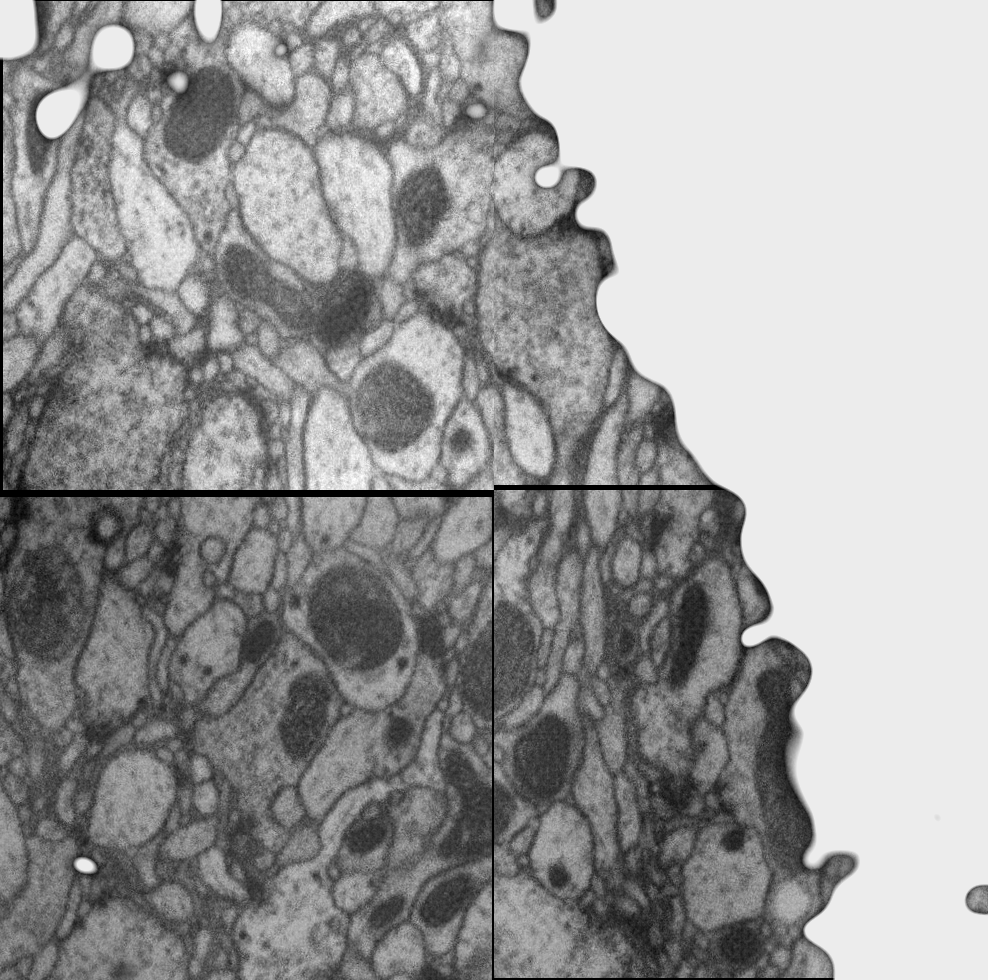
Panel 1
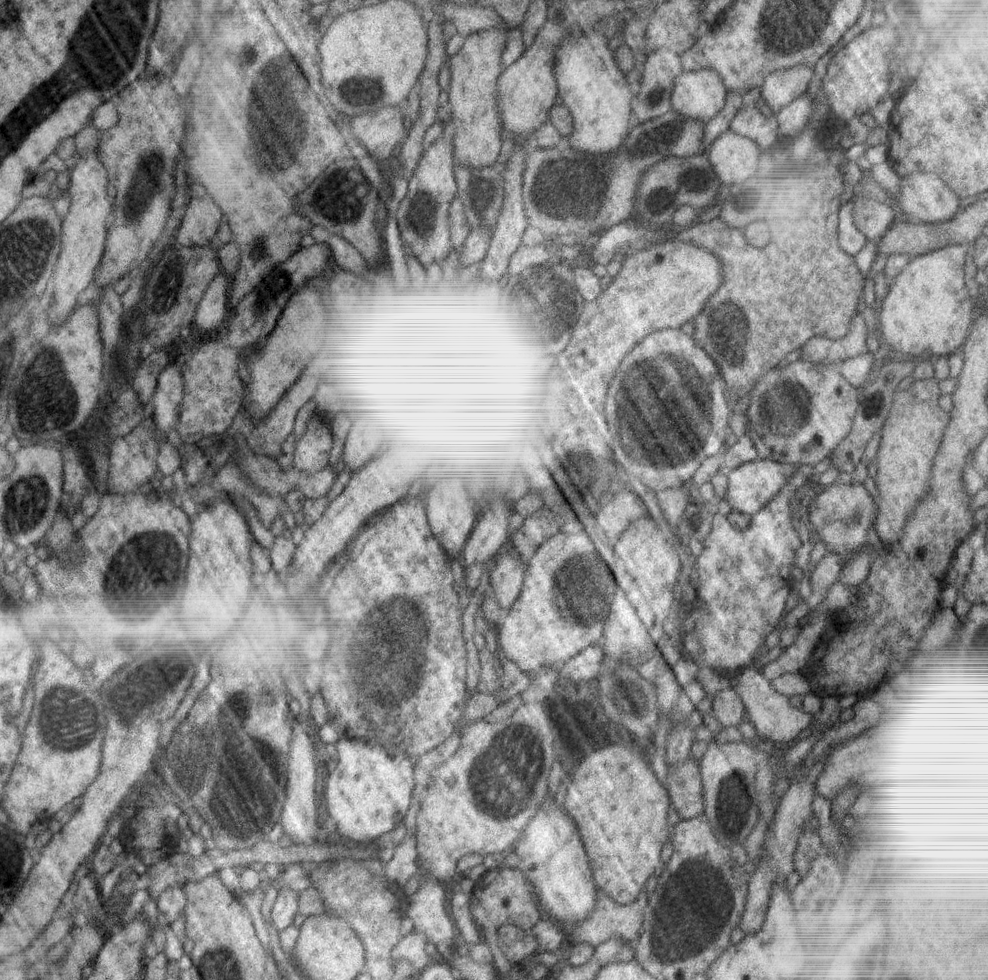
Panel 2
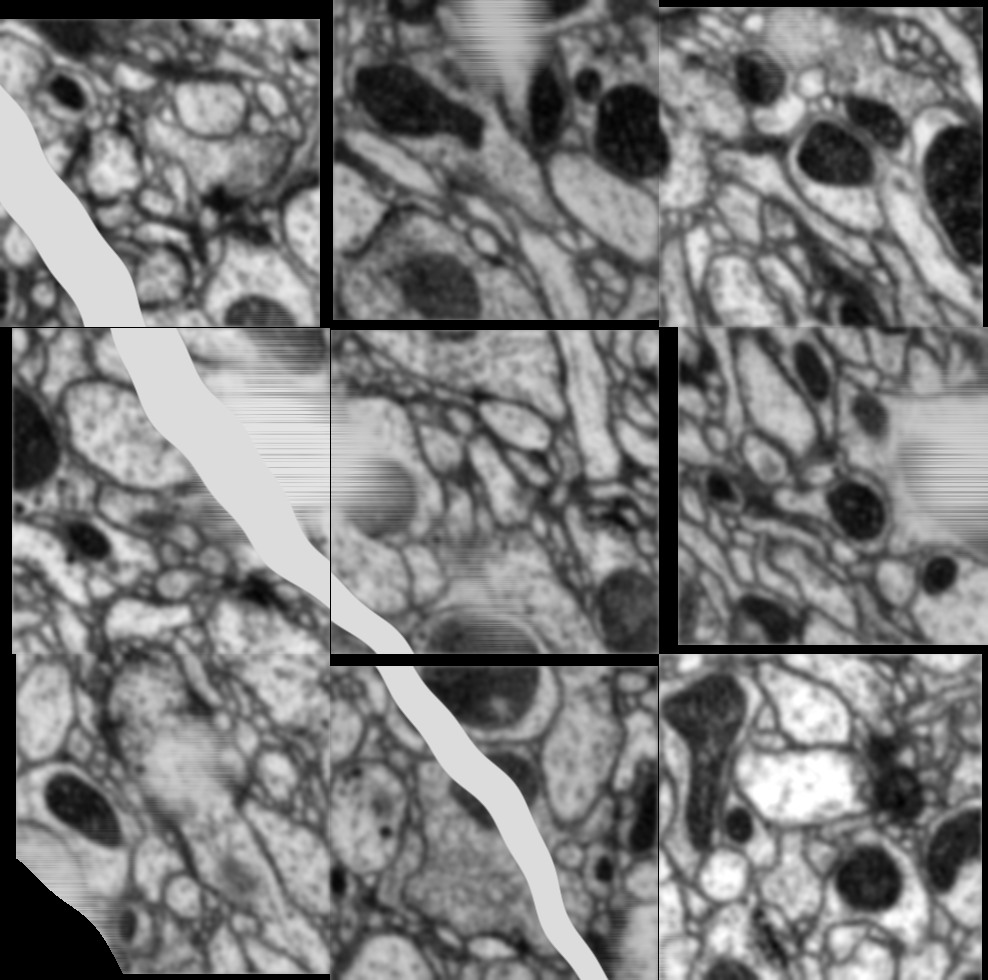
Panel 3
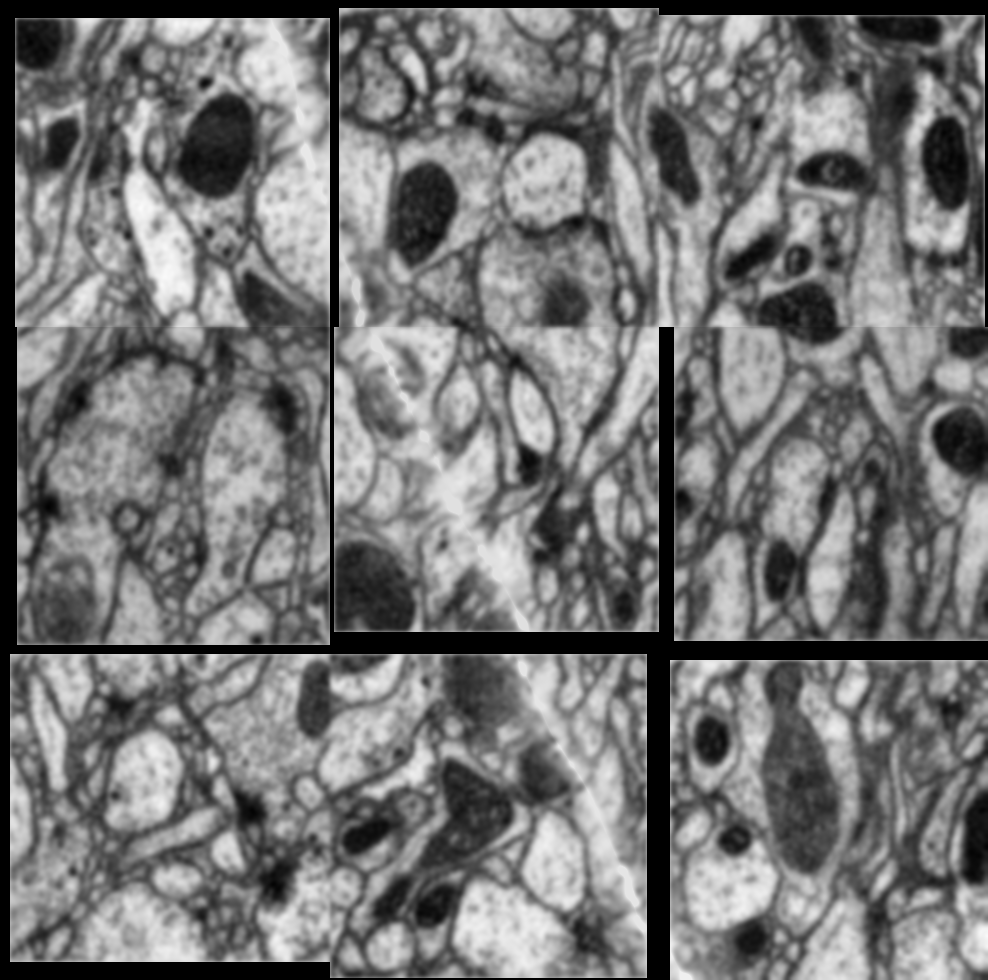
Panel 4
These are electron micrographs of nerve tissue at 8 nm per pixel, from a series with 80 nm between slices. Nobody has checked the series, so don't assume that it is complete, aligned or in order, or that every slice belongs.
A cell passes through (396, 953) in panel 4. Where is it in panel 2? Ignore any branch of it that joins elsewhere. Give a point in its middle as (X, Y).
(697, 94)

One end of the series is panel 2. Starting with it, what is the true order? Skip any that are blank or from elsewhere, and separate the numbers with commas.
2, 3, 4, 1

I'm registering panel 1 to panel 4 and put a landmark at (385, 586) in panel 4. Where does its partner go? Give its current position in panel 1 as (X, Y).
(375, 605)

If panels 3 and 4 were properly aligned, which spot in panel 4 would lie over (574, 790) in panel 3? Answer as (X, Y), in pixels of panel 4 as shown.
(338, 764)

